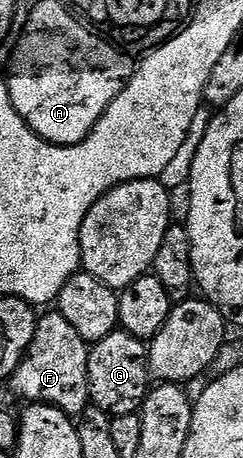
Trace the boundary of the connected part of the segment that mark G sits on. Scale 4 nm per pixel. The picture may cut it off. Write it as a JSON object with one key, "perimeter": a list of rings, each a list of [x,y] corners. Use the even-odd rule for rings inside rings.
{"perimeter":[[[123,330],[111,332],[88,350],[88,394],[91,403],[109,416],[139,413],[150,391],[148,344]]]}

